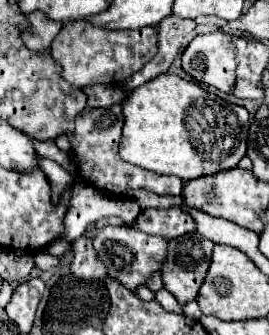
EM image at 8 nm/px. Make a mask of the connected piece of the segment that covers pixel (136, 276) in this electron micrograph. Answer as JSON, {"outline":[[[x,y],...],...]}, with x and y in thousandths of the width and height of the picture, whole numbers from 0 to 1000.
{"outline":[[[383,675],[361,687],[346,710],[346,740],[361,764],[398,788],[405,824],[442,836],[465,860],[502,866],[517,848],[539,842],[539,830],[599,800],[613,740],[621,740],[621,710],[599,704],[554,704],[539,693],[517,693],[502,681],[465,681],[465,675]]]}

